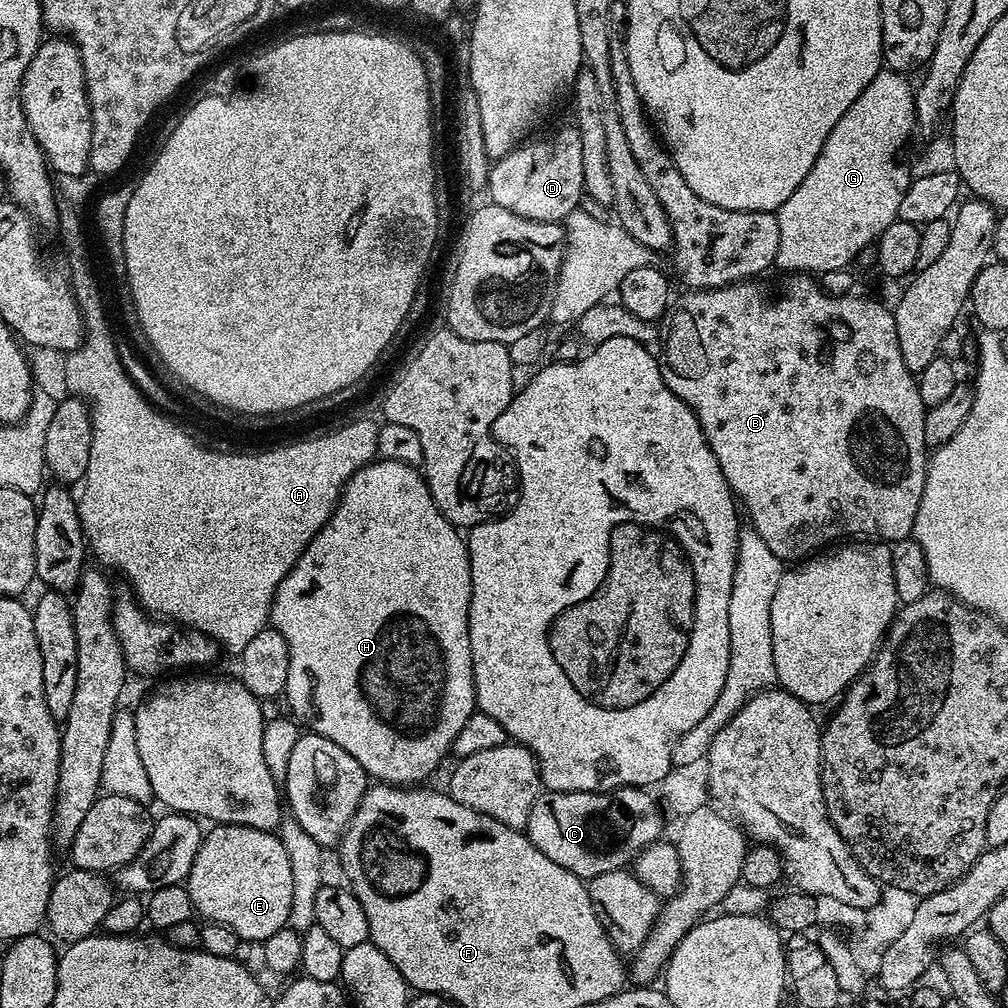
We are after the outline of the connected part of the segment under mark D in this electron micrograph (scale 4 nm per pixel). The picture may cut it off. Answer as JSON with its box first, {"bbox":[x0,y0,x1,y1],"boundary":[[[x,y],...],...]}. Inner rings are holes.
{"bbox":[486,126,585,224],"boundary":[[[568,126],[557,136],[531,140],[521,143],[491,165],[486,192],[492,195],[489,196],[491,203],[527,220],[547,224],[564,222],[572,211],[579,209],[580,197],[585,195],[580,136],[575,127]]]}

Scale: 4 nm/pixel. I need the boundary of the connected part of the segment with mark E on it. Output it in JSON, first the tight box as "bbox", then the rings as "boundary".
{"bbox":[186,824,294,942],"boundary":[[[216,824],[209,827],[200,841],[200,849],[194,858],[194,866],[190,866],[190,874],[186,881],[189,898],[193,909],[205,917],[205,921],[221,924],[234,932],[239,939],[263,942],[276,931],[280,931],[288,923],[291,912],[291,894],[294,879],[290,870],[290,859],[275,831],[263,832],[250,826],[237,824]]]}

